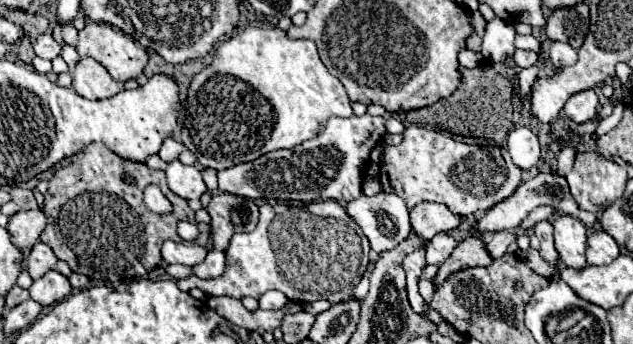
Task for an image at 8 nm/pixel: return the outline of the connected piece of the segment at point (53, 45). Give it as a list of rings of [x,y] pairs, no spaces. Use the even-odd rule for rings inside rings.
[[[44,33],[44,35],[38,37],[38,41],[34,45],[34,51],[42,59],[54,59],[54,57],[60,55],[60,45],[54,41],[54,37],[50,33]]]

